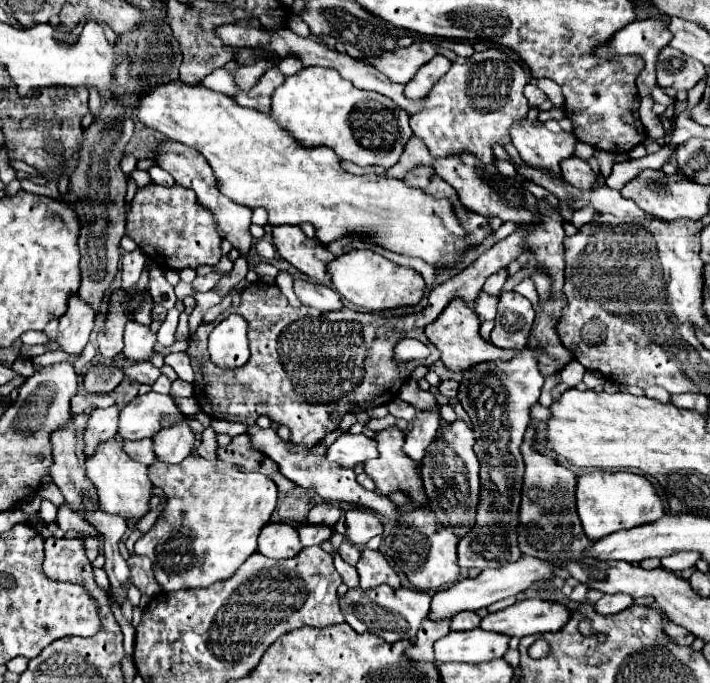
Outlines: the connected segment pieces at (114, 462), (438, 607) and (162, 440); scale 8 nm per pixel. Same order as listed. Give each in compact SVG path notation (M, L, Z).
M119 437L111 439L111 441L103 441L97 447L97 451L91 457L87 457L85 469L87 469L87 479L97 489L99 505L103 511L121 515L123 519L131 519L131 517L139 519L147 513L147 509L149 509L147 503L151 497L151 487L153 487L147 477L147 467L131 461L131 457L127 457L127 453L123 453L123 441Z
M523 555L519 561L515 563L509 563L509 565L503 565L503 567L497 567L497 569L483 569L475 579L461 579L457 581L453 587L449 589L443 589L439 593L433 595L433 601L431 601L431 609L429 609L429 617L431 621L449 621L453 619L457 613L469 609L469 611L477 611L477 609L483 609L483 607L489 607L491 603L495 601L501 601L505 597L515 597L519 593L523 593L525 589L529 589L535 581L543 581L543 579L549 579L553 575L553 567L545 561L539 561L535 557L527 557Z
M183 417L181 421L163 427L153 443L155 443L155 455L163 463L179 463L187 459L195 449L195 433L189 429L189 417Z

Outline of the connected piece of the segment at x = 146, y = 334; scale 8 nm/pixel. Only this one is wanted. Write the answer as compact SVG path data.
M137 321L127 323L125 347L123 347L125 359L129 359L133 363L147 361L153 357L153 345L155 345L155 335L149 331L149 327L139 325Z

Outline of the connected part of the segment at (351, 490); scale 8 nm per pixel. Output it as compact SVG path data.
M257 425L247 427L247 435L251 437L253 449L259 449L263 455L267 455L271 461L275 461L275 463L279 465L279 471L281 471L289 481L293 481L295 485L305 487L305 489L313 489L313 491L319 493L323 499L347 501L347 503L355 503L355 505L373 509L373 511L381 513L383 517L387 517L387 519L393 521L393 523L399 519L399 515L397 515L397 511L395 511L395 505L393 505L387 497L363 489L363 487L357 483L353 469L343 469L343 467L339 467L339 465L335 465L335 463L329 463L329 461L325 459L325 447L307 449L307 447L295 445L293 441L283 441L283 439L277 435L275 429L261 429L261 427L257 427Z

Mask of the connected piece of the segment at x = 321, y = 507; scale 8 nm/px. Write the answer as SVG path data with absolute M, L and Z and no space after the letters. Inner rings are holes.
M317 503L309 515L307 515L307 521L309 523L315 523L315 525L327 525L327 527L333 527L337 521L339 521L339 515L341 515L341 509L333 503Z

